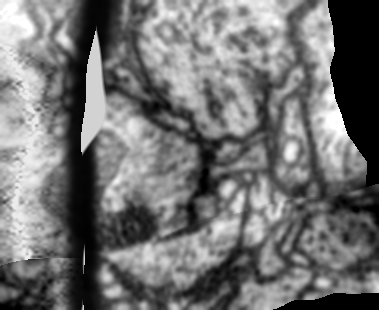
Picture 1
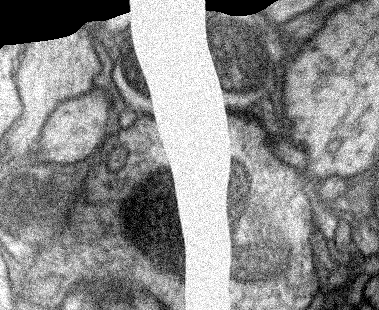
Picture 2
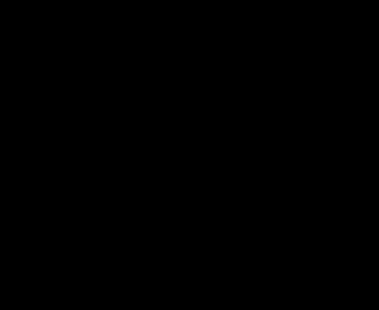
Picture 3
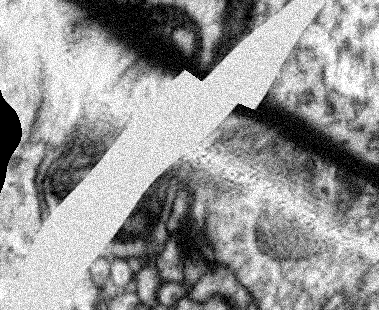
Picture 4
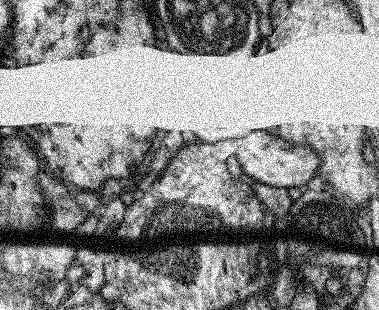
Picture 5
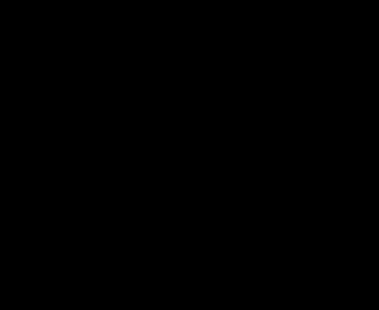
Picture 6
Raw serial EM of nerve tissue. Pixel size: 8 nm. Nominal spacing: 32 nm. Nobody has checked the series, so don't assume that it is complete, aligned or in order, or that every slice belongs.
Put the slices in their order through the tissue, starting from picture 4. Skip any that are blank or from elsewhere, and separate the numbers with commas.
4, 5, 2, 1

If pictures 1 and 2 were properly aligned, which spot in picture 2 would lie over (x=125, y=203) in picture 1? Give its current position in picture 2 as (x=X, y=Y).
(x=261, y=235)

